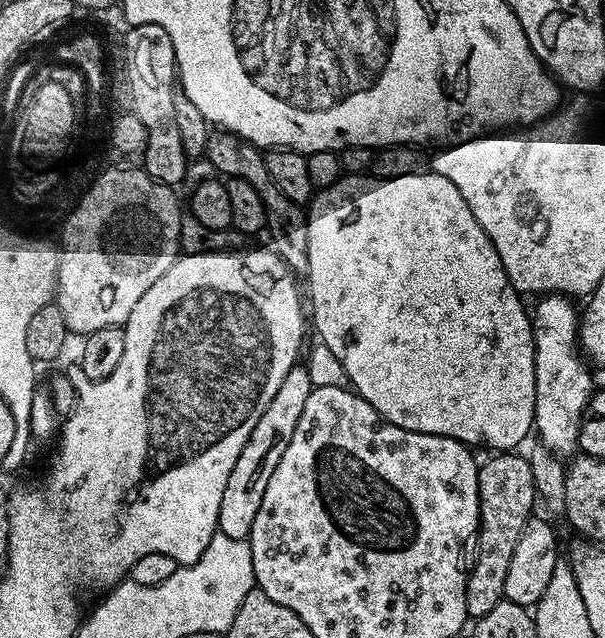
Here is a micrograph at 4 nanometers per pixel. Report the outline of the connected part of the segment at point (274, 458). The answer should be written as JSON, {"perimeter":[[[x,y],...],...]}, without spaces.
{"perimeter":[[[297,366],[286,374],[282,386],[278,386],[278,394],[274,394],[274,402],[266,406],[262,418],[258,418],[258,426],[246,438],[246,446],[242,446],[242,454],[238,454],[238,462],[234,462],[234,470],[230,470],[230,478],[226,482],[226,490],[222,490],[222,506],[218,510],[217,529],[235,540],[247,540],[252,532],[254,518],[258,515],[258,506],[262,506],[262,498],[266,494],[266,486],[274,475],[274,466],[282,462],[282,453],[290,446],[290,438],[294,434],[294,426],[298,426],[298,418],[302,418],[302,409],[306,407],[306,398],[310,398],[314,385],[311,371],[307,367]]]}

